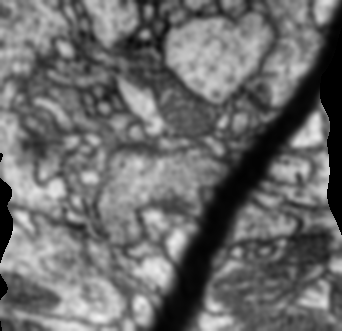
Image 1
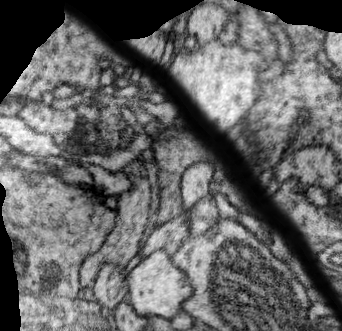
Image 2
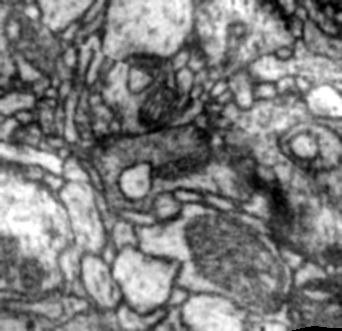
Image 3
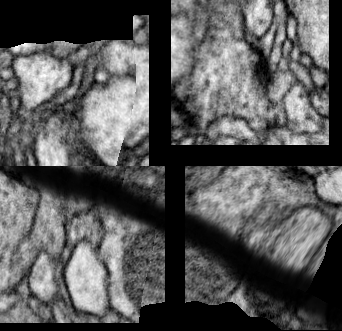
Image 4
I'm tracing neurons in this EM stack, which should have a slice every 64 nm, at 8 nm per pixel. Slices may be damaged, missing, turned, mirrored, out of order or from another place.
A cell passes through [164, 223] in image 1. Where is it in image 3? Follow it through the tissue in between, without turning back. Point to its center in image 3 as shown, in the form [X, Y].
[165, 205]

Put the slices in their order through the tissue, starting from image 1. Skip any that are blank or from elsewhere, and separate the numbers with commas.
1, 4, 2, 3

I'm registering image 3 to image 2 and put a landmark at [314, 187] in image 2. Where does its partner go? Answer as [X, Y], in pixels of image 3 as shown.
[262, 81]

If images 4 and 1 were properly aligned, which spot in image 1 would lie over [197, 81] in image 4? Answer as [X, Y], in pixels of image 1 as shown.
[265, 72]

